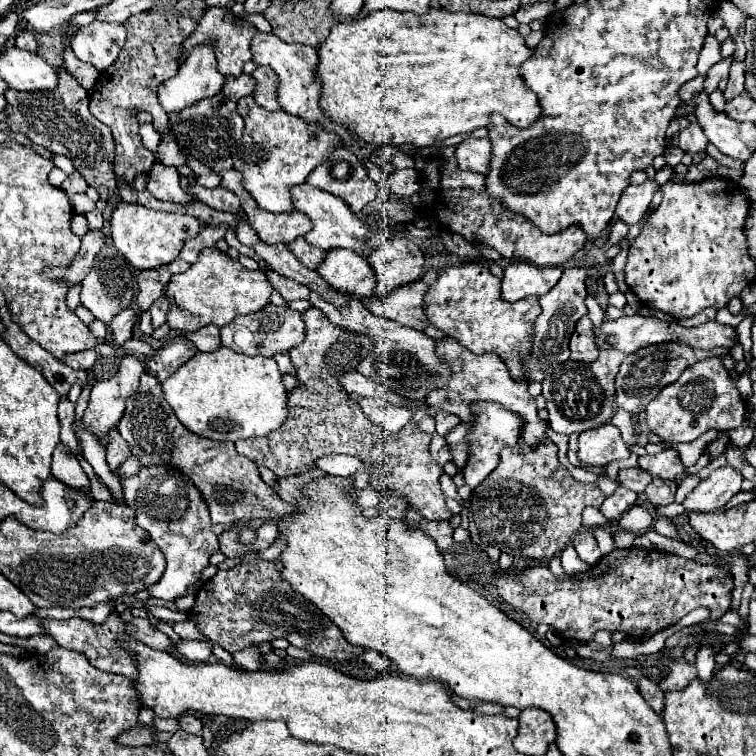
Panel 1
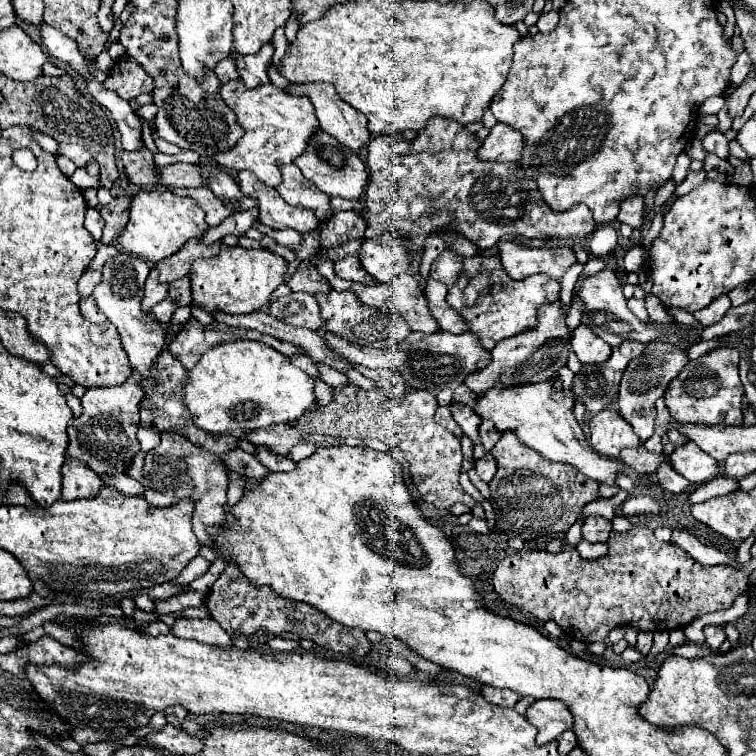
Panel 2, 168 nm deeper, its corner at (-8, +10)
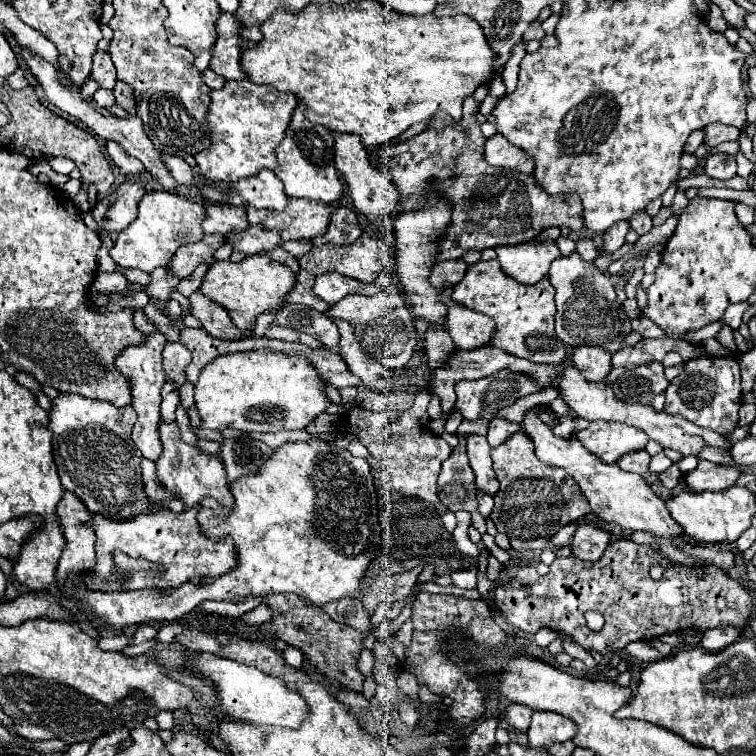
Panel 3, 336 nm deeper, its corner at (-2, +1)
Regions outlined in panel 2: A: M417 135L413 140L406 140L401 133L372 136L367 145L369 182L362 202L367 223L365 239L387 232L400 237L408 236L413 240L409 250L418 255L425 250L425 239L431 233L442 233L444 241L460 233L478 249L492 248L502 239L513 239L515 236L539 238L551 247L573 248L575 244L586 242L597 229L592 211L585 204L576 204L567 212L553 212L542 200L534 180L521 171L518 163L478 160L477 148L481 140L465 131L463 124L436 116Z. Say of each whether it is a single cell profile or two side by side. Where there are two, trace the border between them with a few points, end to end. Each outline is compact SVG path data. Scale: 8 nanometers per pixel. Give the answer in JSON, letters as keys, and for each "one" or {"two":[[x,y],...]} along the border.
{"A":"one"}

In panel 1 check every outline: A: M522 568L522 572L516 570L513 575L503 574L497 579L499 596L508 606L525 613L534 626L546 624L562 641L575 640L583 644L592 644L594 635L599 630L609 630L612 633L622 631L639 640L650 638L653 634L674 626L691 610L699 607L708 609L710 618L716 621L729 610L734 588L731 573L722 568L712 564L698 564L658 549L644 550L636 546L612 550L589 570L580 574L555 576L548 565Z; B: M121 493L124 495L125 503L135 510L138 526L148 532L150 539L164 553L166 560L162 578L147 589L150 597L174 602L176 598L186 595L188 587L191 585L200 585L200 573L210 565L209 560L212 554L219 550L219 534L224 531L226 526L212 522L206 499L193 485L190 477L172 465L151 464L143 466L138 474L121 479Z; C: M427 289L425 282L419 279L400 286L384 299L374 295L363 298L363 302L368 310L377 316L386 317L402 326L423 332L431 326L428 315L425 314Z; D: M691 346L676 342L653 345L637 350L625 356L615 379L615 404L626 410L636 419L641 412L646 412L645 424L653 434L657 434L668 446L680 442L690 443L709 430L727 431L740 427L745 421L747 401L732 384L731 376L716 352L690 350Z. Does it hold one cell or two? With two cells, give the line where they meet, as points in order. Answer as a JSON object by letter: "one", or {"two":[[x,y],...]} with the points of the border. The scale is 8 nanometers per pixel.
{"A":"one","B":"one","C":"one","D":{"two":[[707,358],[692,363],[674,381],[666,385],[645,406],[645,411]]}}

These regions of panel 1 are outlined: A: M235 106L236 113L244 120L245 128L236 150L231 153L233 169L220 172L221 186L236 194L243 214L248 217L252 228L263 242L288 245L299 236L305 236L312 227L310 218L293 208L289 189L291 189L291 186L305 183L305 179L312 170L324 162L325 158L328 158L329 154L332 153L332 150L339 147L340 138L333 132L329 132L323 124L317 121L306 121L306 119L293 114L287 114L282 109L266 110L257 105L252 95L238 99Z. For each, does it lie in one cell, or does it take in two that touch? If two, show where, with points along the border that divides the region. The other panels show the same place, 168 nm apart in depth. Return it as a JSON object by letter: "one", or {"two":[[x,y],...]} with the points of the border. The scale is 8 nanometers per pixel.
{"A":{"two":[[232,169],[240,175],[241,185],[258,205],[273,212],[294,211]]}}

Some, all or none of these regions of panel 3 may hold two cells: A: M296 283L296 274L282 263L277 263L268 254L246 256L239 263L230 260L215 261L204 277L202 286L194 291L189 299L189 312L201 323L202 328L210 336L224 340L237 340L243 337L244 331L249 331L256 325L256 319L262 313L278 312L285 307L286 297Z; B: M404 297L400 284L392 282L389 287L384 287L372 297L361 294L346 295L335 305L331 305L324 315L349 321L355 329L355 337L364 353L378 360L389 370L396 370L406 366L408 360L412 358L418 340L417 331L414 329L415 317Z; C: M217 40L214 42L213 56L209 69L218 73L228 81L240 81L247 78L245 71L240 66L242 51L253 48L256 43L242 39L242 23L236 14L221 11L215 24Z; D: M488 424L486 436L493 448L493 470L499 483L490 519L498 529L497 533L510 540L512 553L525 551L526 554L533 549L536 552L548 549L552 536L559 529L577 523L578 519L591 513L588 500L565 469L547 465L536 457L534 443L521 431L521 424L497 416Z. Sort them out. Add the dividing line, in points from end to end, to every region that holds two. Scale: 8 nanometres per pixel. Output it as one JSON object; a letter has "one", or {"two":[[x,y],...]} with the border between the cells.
{"A":{"two":[[198,290],[211,300],[216,301],[225,310],[229,319],[243,331]]},"B":"one","C":"one","D":{"two":[[520,430],[513,432],[493,448]]}}

